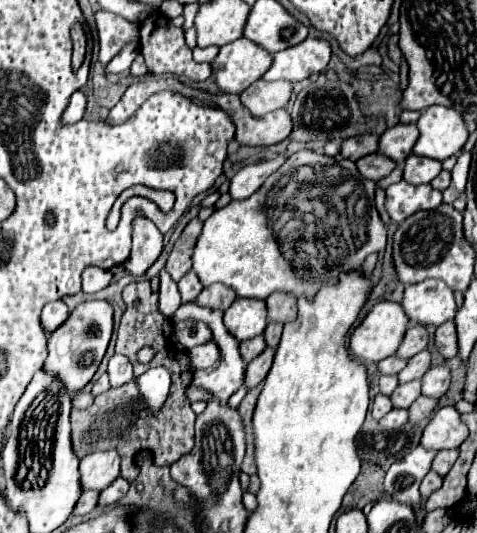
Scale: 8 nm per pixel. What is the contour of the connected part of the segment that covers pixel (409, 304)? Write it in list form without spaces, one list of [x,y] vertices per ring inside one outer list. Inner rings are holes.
[[[422,280],[406,288],[402,308],[412,324],[440,326],[456,314],[454,292],[442,280]]]

